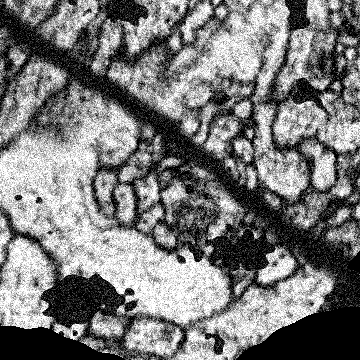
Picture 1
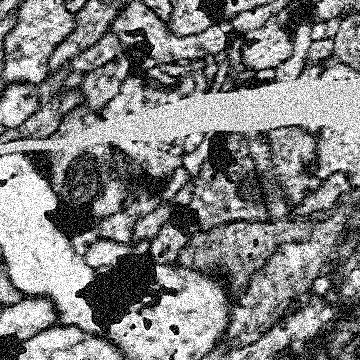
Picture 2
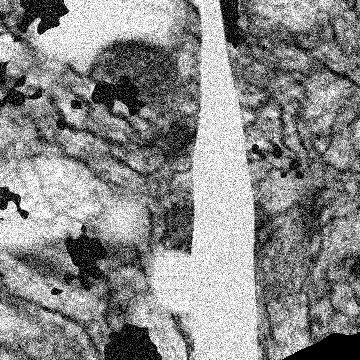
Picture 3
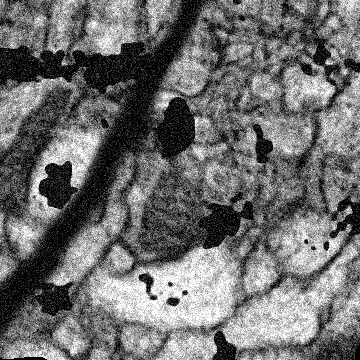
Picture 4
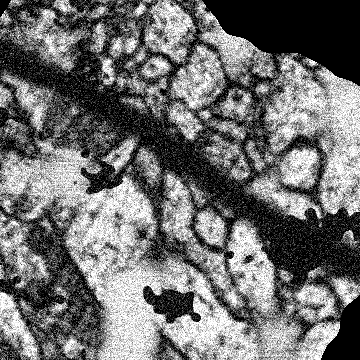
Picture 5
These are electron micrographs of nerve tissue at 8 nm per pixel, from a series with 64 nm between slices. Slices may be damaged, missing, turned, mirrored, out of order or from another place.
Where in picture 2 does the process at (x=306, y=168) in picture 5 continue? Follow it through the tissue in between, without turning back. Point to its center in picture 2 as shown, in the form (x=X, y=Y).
(x=12, y=106)

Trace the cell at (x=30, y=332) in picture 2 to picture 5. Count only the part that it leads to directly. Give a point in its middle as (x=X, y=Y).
(x=254, y=269)

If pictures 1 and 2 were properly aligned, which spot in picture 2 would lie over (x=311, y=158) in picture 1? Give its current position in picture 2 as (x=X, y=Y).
(x=142, y=1)

